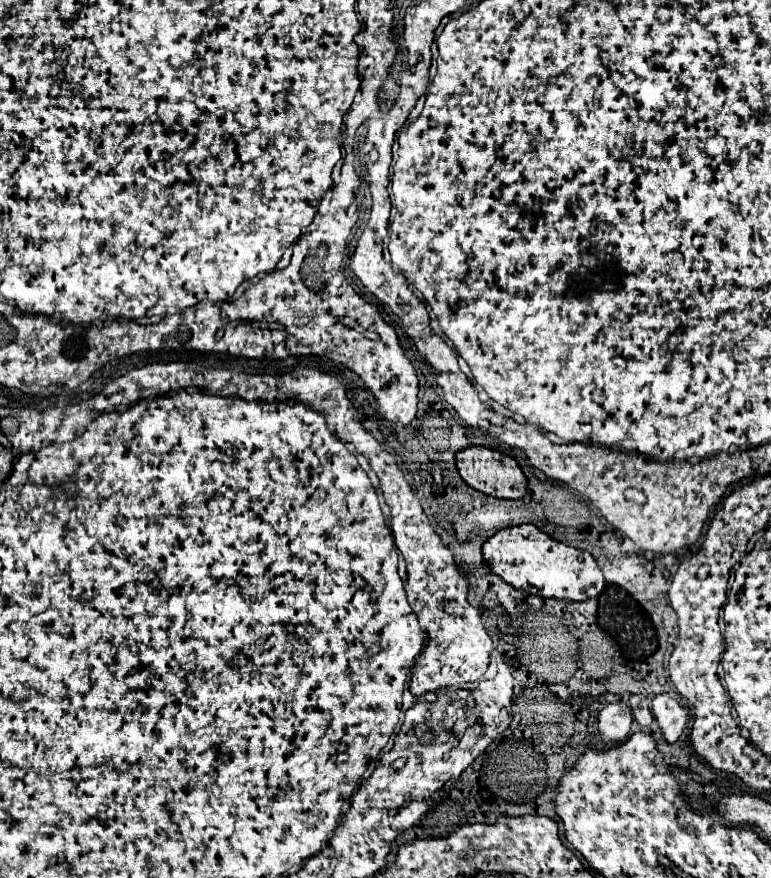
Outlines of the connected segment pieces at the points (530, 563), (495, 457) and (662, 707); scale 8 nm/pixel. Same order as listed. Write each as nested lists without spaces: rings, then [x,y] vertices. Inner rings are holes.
[[[516,525],[496,531],[484,543],[482,553],[494,575],[530,597],[538,595],[544,599],[552,597],[566,601],[586,601],[590,597],[596,597],[606,585],[602,571],[588,551],[558,543],[534,525]]]
[[[468,447],[468,449],[458,451],[456,467],[458,467],[460,477],[472,489],[476,489],[484,495],[492,495],[492,497],[498,497],[498,499],[522,499],[526,495],[528,481],[522,473],[520,465],[508,455],[502,455],[502,453],[486,449],[486,447]]]
[[[656,695],[652,701],[652,715],[656,717],[656,723],[660,731],[664,731],[664,737],[668,743],[674,743],[688,721],[688,713],[682,705],[678,705],[670,695]]]

